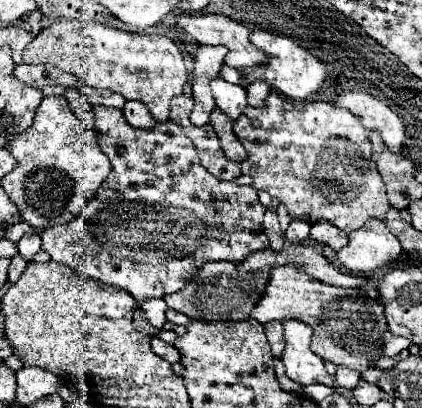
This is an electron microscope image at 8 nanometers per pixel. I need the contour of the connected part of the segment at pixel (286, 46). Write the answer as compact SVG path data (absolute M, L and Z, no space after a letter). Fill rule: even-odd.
M254 30L254 32L250 32L250 42L258 50L262 50L268 56L268 60L262 66L254 66L254 68L228 68L228 66L222 66L220 76L224 80L228 80L232 84L238 84L242 88L252 84L254 80L266 80L274 90L282 92L284 96L288 96L292 100L306 100L308 96L316 94L320 90L320 86L324 84L324 80L328 78L326 66L316 56L312 56L308 50L304 50L294 40L290 40L288 36L270 34L270 32L264 32L264 30Z

